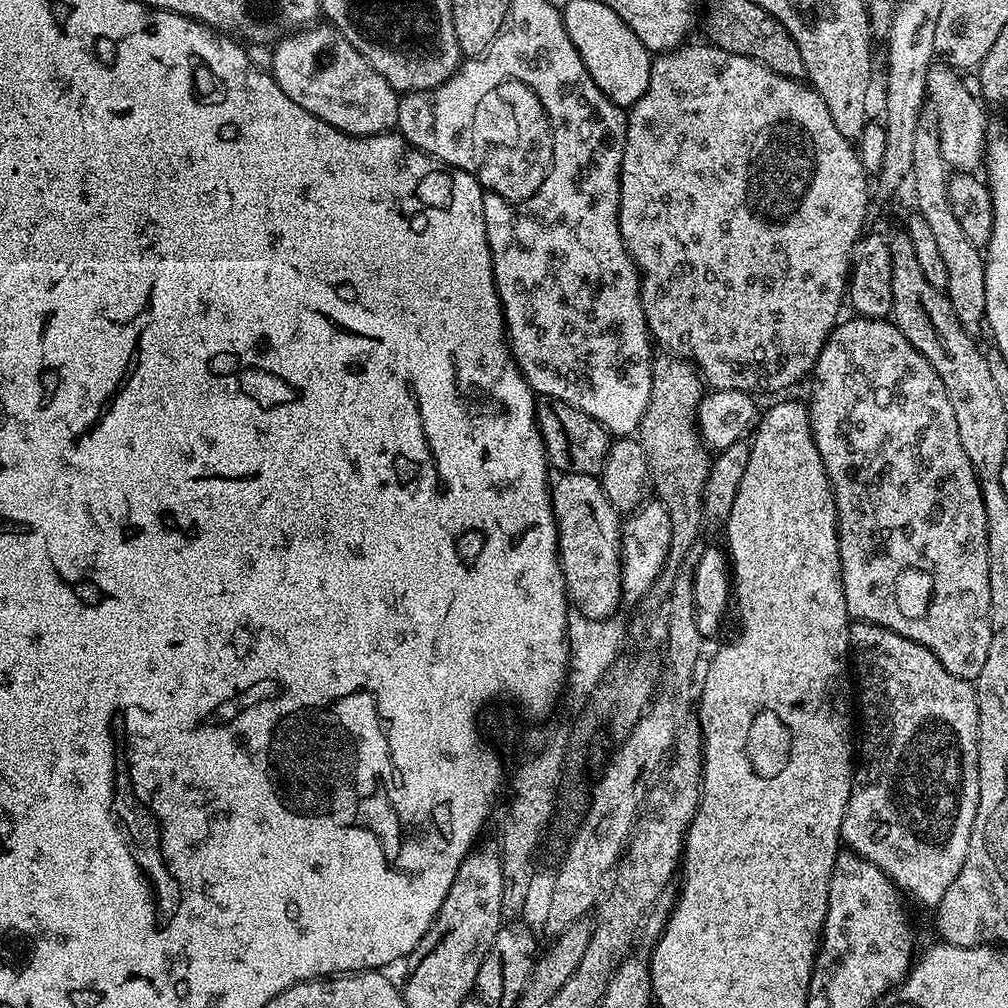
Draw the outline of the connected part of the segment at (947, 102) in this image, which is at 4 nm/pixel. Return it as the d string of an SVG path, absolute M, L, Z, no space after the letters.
M943 62L937 63L928 71L926 94L931 103L932 100L934 102L932 108L940 130L942 158L947 162L949 169L955 170L957 173L975 173L976 167L980 163L981 165L985 163L990 135L988 116L984 113L985 105L982 103L981 97L970 94L963 86L963 75Z

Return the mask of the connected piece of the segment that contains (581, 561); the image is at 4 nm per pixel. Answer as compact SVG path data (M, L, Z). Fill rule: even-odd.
M566 472L557 475L550 491L552 513L556 519L556 551L560 554L560 569L571 607L580 610L586 618L594 620L604 620L617 615L616 606L622 602L620 590L621 513L610 502L610 498L606 498L606 490L602 490L599 479L590 474Z

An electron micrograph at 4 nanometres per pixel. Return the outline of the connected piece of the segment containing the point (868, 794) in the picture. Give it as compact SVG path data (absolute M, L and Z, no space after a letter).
M856 622L849 627L848 630L848 651L850 653L850 664L854 669L854 684L860 687L860 708L858 704L858 720L864 723L864 737L858 740L858 763L855 765L852 773L852 789L850 790L850 798L848 805L844 811L844 821L840 827L841 841L856 855L861 856L864 860L869 860L874 866L878 866L887 874L896 885L901 893L909 892L916 900L921 900L924 904L935 906L942 902L942 894L946 894L946 890L950 886L950 882L954 882L954 878L958 878L958 870L962 870L962 862L966 862L966 850L970 846L970 830L974 826L974 814L978 810L978 798L980 797L980 787L978 786L978 742L980 741L980 715L978 714L978 702L976 701L976 690L971 680L963 680L954 674L950 674L950 670L946 670L946 666L942 666L942 662L938 662L938 658L930 650L926 650L926 646L922 646L918 642L914 642L910 638L902 638L902 634L894 634L885 628L879 628L877 624L865 624Z

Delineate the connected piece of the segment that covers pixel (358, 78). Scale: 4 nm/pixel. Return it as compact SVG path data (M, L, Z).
M316 27L287 36L275 45L270 71L278 86L282 86L284 93L294 98L302 110L310 110L310 114L322 122L351 136L379 136L381 132L393 131L400 96L390 82L386 82L335 28Z

